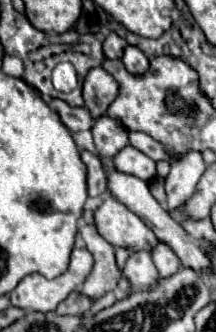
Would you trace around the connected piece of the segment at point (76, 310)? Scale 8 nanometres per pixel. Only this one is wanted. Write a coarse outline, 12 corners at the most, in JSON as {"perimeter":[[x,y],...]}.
{"perimeter":[[72,292],[56,308],[58,314],[80,316],[94,304],[92,298]]}

